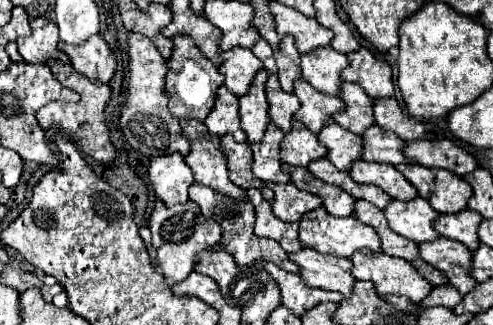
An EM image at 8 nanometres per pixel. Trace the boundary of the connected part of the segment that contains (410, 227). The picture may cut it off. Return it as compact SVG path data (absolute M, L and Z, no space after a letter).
M420 196L406 202L392 200L386 206L384 216L390 230L398 232L408 240L424 242L438 238L438 232L434 230L434 220L438 218L438 212Z

